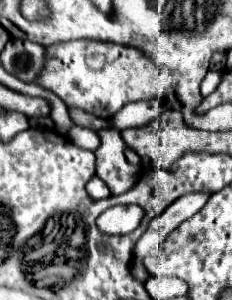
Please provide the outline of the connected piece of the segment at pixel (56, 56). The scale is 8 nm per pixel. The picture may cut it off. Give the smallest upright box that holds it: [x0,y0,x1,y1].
[36,39,172,119]

